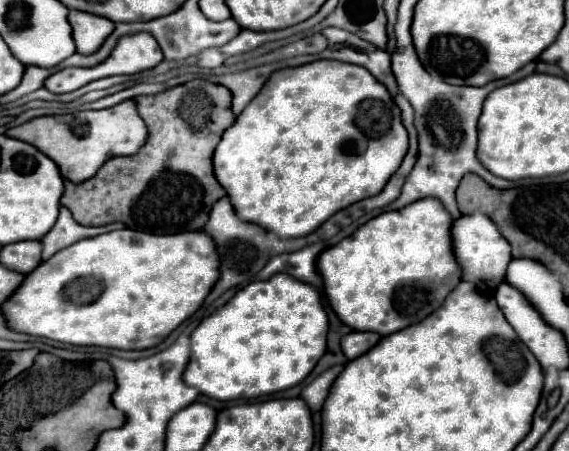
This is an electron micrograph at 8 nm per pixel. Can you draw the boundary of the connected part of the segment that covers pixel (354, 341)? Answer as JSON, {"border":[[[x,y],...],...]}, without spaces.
{"border":[[[352,331],[350,335],[346,335],[342,339],[342,351],[348,359],[356,359],[360,357],[362,353],[370,351],[378,341],[380,341],[382,335],[378,333],[370,333],[370,331]]]}

